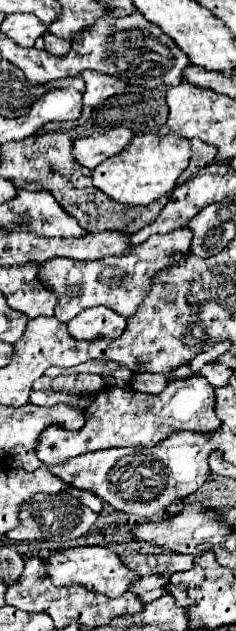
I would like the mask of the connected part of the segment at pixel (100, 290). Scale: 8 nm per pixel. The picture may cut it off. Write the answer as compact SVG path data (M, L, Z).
M179 228L169 234L151 236L147 242L131 248L123 256L107 256L95 262L79 262L71 258L55 256L47 260L39 268L39 282L51 288L57 296L55 306L55 318L59 322L69 322L79 312L93 308L93 306L105 306L121 316L131 316L135 308L139 306L139 300L147 296L147 288L151 288L151 276L159 272L159 268L167 268L167 264L179 262L183 256L189 254L191 248L191 232L187 228Z

